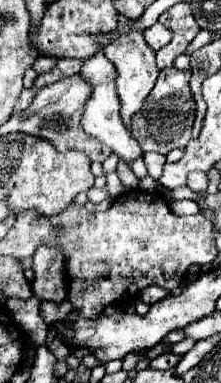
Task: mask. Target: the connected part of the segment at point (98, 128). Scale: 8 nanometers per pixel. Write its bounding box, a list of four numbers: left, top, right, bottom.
[80,52,144,162]

